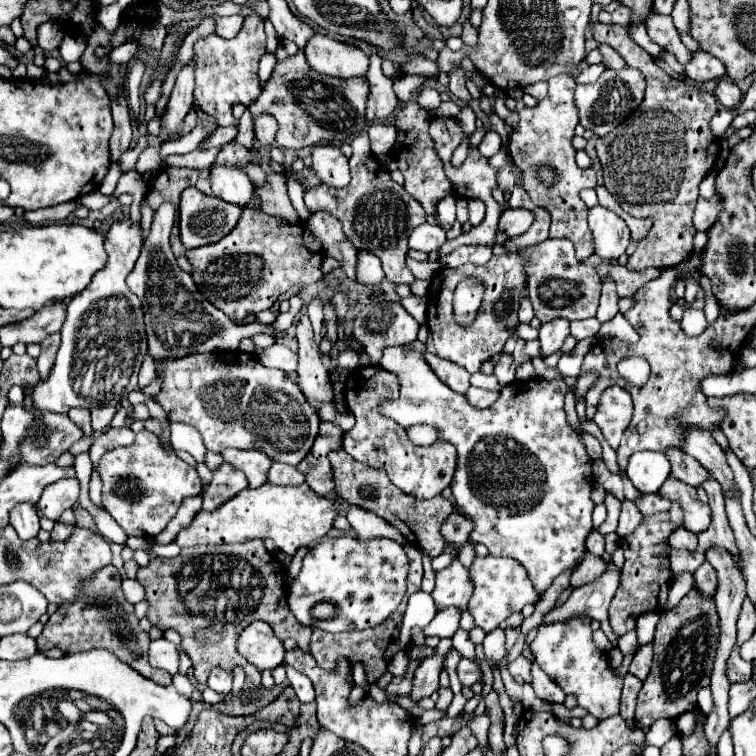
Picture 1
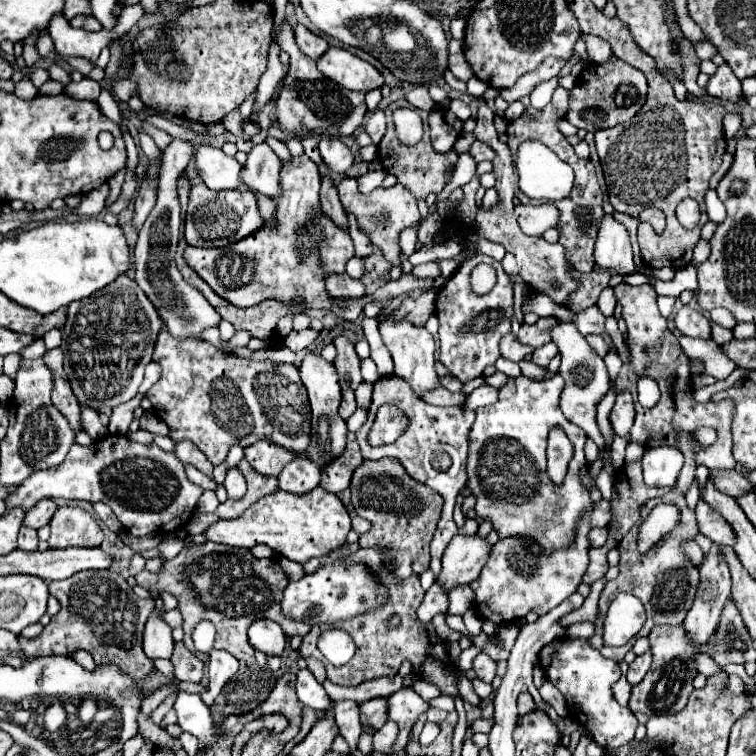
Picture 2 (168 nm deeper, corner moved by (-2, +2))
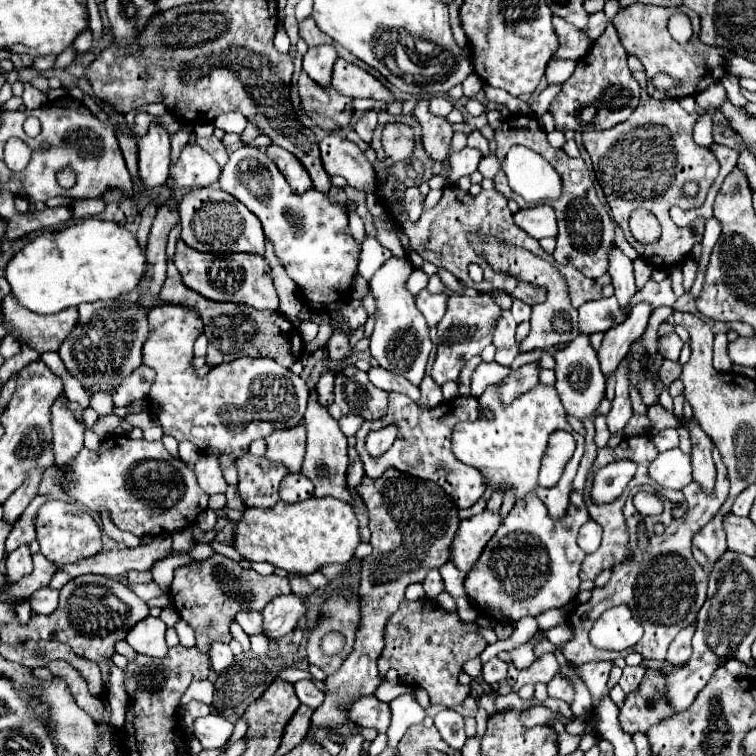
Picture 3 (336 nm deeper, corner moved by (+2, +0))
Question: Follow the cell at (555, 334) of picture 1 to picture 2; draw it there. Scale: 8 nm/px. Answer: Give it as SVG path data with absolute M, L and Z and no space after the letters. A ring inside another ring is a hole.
M547 343L547 345L539 347L539 349L535 349L535 353L531 355L531 361L533 361L535 365L539 365L539 367L547 367L549 361L551 361L555 355L557 355L557 345L555 345L555 343Z

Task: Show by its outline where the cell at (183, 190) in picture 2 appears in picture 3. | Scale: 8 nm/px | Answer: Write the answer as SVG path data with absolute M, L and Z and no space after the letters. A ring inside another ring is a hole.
M167 261L167 279L163 283L163 289L159 293L161 299L167 299L167 303L175 305L193 305L201 311L203 323L205 323L205 335L209 339L209 349L207 349L207 363L211 367L219 363L227 363L231 359L239 357L269 357L277 361L283 367L291 367L293 361L299 359L301 355L301 337L297 327L285 319L283 313L279 311L257 311L249 305L237 305L237 303L217 303L211 301L197 291L189 289L173 261Z

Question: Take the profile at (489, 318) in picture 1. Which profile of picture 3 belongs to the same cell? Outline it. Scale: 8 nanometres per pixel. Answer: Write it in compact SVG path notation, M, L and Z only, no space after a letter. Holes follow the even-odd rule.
M453 293L447 301L447 313L437 325L437 357L431 369L431 377L435 383L443 385L447 381L457 381L463 365L475 357L481 355L481 351L491 345L491 337L497 325L497 319L501 317L501 307L495 303L495 297L491 293L479 293L477 297L465 297L459 293Z

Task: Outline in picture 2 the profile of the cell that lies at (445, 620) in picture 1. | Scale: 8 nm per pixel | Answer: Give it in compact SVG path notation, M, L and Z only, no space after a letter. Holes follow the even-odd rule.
M459 585L459 589L449 591L449 615L463 615L473 603L473 593L469 585Z

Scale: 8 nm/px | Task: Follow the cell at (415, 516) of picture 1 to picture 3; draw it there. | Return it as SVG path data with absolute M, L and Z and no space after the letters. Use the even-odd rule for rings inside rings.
M389 467L379 479L365 477L355 489L369 511L373 545L373 553L367 555L365 561L361 561L361 625L357 631L355 647L345 659L343 667L335 675L325 679L325 701L313 713L307 741L315 741L317 729L339 737L339 727L349 723L349 703L357 697L375 693L381 683L377 659L379 651L383 651L383 623L387 623L387 615L391 615L391 611L399 607L405 589L411 583L423 581L429 569L441 567L449 561L447 551L459 527L457 509L439 485L415 479L407 473L397 471L395 467Z

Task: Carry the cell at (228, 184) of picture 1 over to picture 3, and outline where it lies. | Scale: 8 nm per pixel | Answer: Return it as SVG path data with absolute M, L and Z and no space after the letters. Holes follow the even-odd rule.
M189 143L183 147L179 161L173 169L173 181L167 181L167 187L217 187L221 177L219 163L203 151L197 143Z

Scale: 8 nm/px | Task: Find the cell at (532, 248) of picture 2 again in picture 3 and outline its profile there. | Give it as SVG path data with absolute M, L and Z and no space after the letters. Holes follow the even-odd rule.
M471 131L469 133L469 145L473 145L473 147L477 147L485 157L491 153L491 149L489 149L489 141L481 135L481 131Z

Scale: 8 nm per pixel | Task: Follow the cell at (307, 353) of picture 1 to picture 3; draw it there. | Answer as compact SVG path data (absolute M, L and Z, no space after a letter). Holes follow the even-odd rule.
M315 387L309 391L309 403L307 403L307 413L305 413L303 425L307 429L307 453L305 453L305 459L303 459L301 473L307 475L313 481L315 497L333 495L333 497L349 503L351 495L349 495L347 485L345 485L345 471L347 471L347 465L349 465L347 437L339 429L339 423L329 415L329 407L319 403Z

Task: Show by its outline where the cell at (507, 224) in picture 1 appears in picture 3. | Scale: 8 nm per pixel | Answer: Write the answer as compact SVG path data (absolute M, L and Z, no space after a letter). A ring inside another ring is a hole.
M535 205L529 209L519 209L515 215L515 225L521 227L533 239L555 237L557 235L557 219L551 205Z

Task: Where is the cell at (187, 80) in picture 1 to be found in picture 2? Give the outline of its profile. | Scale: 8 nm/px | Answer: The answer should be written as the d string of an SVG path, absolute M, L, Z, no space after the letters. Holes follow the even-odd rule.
M173 139L171 145L163 151L163 165L159 171L159 197L157 205L151 209L147 221L139 231L139 239L135 245L135 281L157 307L163 323L167 325L173 337L201 337L201 331L209 325L219 323L219 315L211 311L209 301L189 283L183 281L179 269L175 267L173 255L177 249L177 235L179 235L179 199L177 199L177 179L185 171L187 163L193 159L193 145Z

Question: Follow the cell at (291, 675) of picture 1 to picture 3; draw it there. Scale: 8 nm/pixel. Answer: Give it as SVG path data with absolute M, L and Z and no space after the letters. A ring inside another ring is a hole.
M309 679L297 681L297 683L295 683L295 693L297 693L299 701L301 701L303 705L311 707L311 709L321 707L321 705L323 705L323 701L325 701L323 691L319 691L319 689L313 685L313 681L309 681Z

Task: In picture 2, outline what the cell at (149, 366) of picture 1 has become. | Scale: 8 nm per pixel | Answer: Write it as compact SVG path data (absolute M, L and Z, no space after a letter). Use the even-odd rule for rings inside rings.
M151 361L151 363L147 365L147 369L145 369L145 379L143 379L141 387L139 387L139 393L145 395L145 393L159 381L159 377L161 377L161 373L159 373L159 365L155 365L155 361Z

